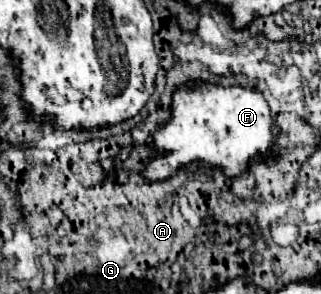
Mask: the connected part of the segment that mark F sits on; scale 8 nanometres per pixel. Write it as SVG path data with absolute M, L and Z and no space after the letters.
M220 84L182 86L174 94L172 120L154 134L154 146L162 146L170 154L148 162L146 180L164 180L192 160L222 166L226 176L238 176L248 168L248 162L266 158L266 150L274 142L274 132L276 126L272 124L268 104L258 90L240 86L224 88Z

